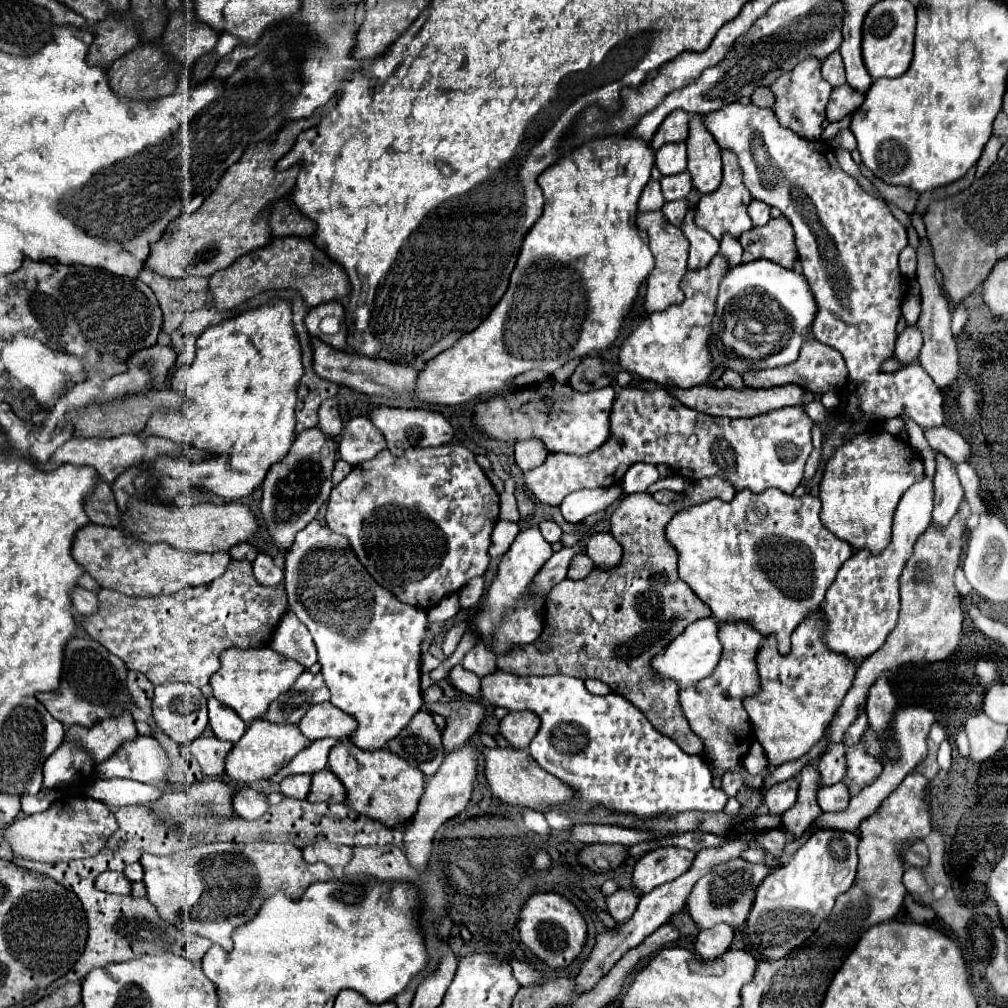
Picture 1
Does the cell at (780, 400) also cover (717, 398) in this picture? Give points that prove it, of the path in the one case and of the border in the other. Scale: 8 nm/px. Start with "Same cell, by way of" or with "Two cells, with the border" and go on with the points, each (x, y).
Same cell, by way of (749, 403)

